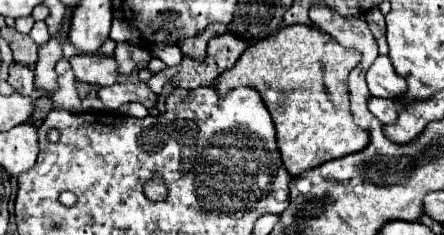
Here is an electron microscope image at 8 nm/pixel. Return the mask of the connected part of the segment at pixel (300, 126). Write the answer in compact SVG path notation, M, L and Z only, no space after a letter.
M289 26L249 46L231 70L225 70L221 76L217 76L217 80L213 82L213 88L219 96L225 96L227 92L239 86L249 86L261 94L275 124L277 148L281 152L283 166L291 176L299 176L301 172L315 168L323 162L329 162L333 158L341 158L345 154L359 152L361 148L365 148L369 134L357 128L357 124L353 122L353 116L349 110L349 90L347 90L347 76L357 66L357 60L359 60L357 52L341 48L341 44L333 40L333 36L317 28Z

